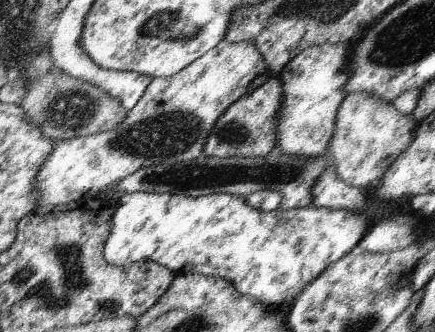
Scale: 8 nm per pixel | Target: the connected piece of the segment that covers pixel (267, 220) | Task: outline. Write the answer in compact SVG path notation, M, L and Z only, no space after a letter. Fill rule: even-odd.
M132 192L125 193L122 197L115 199L117 206L112 210L110 216L110 233L105 236L104 245L102 245L102 257L106 263L114 266L125 266L142 259L150 259L156 263L167 267L172 273L196 273L204 274L206 276L214 276L215 278L226 279L229 281L239 294L246 295L258 303L269 305L270 307L287 308L294 303L296 295L304 291L306 285L310 285L312 281L316 281L326 267L330 267L332 263L336 263L338 259L346 257L356 245L359 245L360 239L369 228L370 221L366 215L354 213L354 211L338 211L338 209L326 209L326 207L316 207L308 205L308 207L294 208L294 209L280 209L274 211L258 211L254 207L250 207L248 201L244 201L244 196L230 195L228 193L210 194L206 196L184 197L176 194L159 194L159 193L146 193L146 192Z

